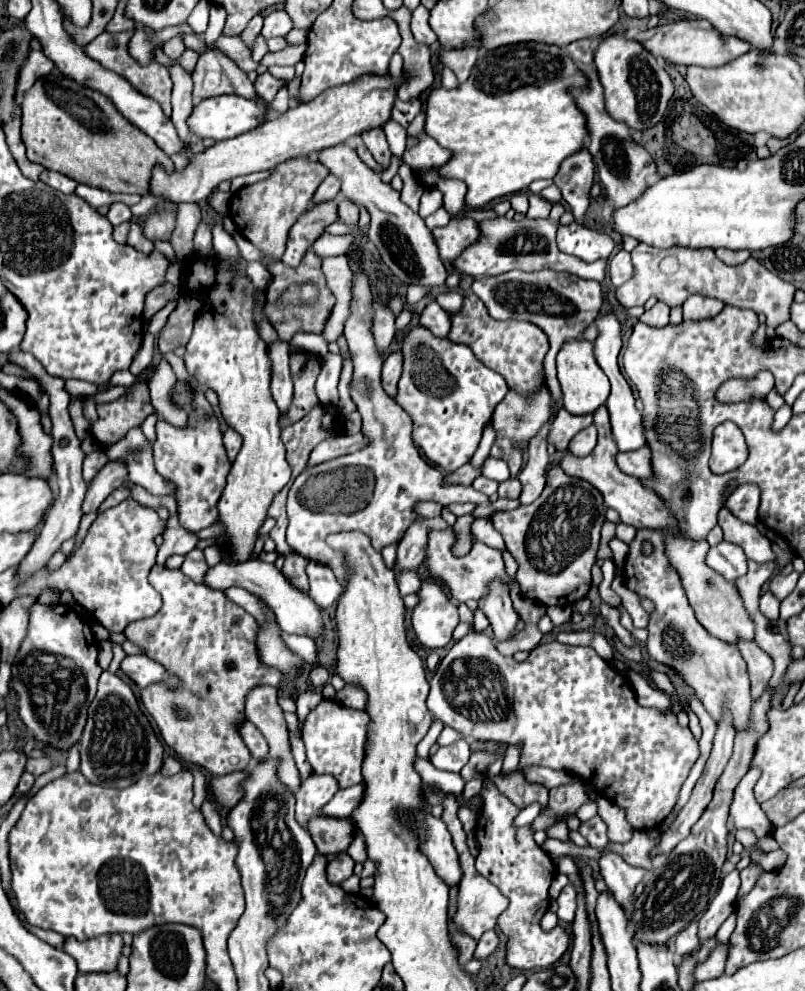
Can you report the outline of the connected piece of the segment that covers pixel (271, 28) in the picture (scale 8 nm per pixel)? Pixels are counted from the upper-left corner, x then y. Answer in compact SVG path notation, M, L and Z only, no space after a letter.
M277 10L265 16L265 24L261 34L265 38L273 38L273 36L287 36L289 30L293 28L293 20L289 18L289 14L285 14L285 10Z

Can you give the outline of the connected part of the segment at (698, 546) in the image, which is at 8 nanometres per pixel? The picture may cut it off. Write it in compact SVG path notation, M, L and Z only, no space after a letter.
M673 534L673 536L669 536L667 546L669 546L667 556L681 576L683 588L687 592L689 604L695 610L699 624L709 634L713 634L715 638L719 638L727 644L737 646L739 640L753 640L755 638L755 626L753 626L753 620L749 618L749 612L745 610L745 606L741 602L741 594L739 594L737 586L729 584L721 574L717 574L713 568L709 568L705 564L705 554L709 550L709 544L707 542L683 540L681 536Z

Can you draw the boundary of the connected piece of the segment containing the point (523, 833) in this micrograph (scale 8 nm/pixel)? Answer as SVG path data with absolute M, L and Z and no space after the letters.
M483 782L481 798L483 804L477 816L477 872L491 880L501 890L501 894L509 898L507 910L497 920L497 926L507 936L507 964L517 970L549 968L569 948L569 932L563 926L555 926L549 932L541 928L541 918L549 908L549 886L555 876L555 864L535 844L529 826L513 826L519 808L513 806L513 802L509 802L505 796L501 796L493 782Z

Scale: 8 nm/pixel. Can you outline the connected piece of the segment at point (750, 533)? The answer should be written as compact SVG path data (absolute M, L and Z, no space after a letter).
M725 504L719 510L719 526L725 532L725 540L741 546L749 560L753 562L773 562L775 560L771 542L753 524L739 520Z

